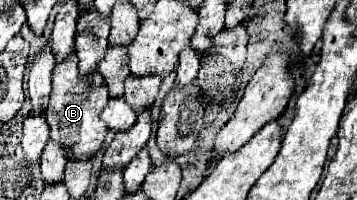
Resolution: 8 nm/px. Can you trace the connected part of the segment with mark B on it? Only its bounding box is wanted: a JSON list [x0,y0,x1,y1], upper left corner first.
[45,55,109,161]

